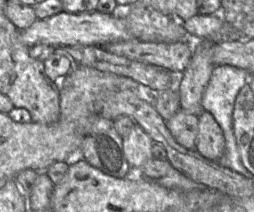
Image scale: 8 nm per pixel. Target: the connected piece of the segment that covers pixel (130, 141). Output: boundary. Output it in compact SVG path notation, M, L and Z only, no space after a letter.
M138 124L123 137L123 151L132 175L137 175L143 165L154 158L152 144L151 137Z

